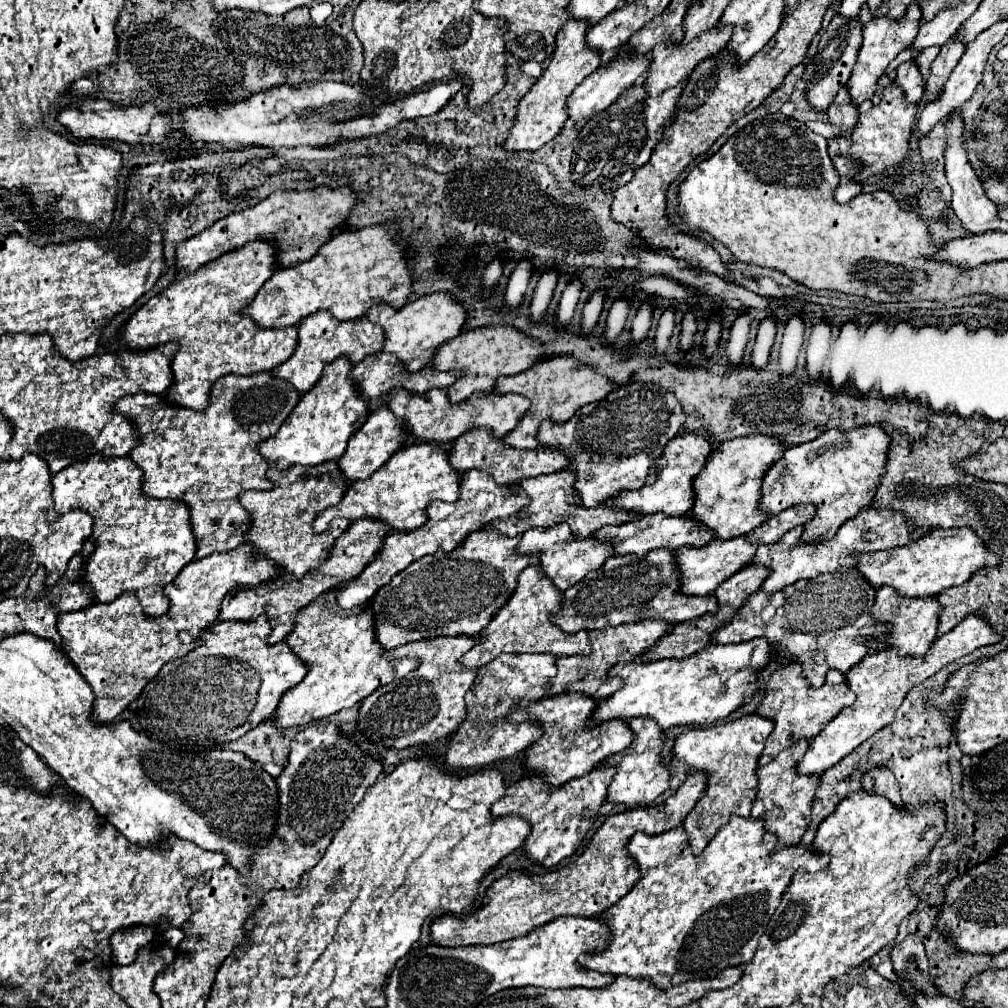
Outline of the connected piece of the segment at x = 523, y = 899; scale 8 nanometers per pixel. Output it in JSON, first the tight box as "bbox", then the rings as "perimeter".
{"bbox":[431,773,705,947],"perimeter":[[[689,773],[685,783],[671,795],[667,797],[663,803],[659,805],[647,805],[647,807],[635,807],[617,815],[607,817],[607,821],[595,831],[595,835],[591,837],[587,849],[577,857],[577,861],[555,869],[553,873],[547,873],[543,877],[527,877],[525,873],[519,871],[511,871],[505,877],[497,879],[485,893],[483,905],[465,921],[457,919],[457,917],[441,917],[431,925],[431,943],[437,945],[445,945],[445,947],[461,947],[461,945],[493,945],[493,943],[503,943],[509,939],[517,939],[517,937],[525,937],[529,935],[535,927],[541,927],[549,921],[539,921],[541,917],[559,917],[559,915],[581,915],[583,911],[587,911],[583,905],[593,903],[593,917],[601,915],[603,911],[607,911],[611,905],[615,905],[631,887],[633,883],[637,883],[639,879],[639,871],[637,865],[631,861],[631,857],[625,851],[627,841],[637,833],[643,831],[647,835],[661,835],[667,833],[669,829],[675,829],[681,825],[681,819],[685,819],[685,815],[693,809],[695,801],[703,795],[705,791],[705,775],[701,773]]]}

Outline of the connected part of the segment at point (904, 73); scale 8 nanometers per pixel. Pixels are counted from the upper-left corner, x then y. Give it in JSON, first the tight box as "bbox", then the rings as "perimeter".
{"bbox":[893,61,925,103],"perimeter":[[[915,61],[901,63],[899,69],[897,69],[897,77],[895,77],[893,83],[903,89],[905,103],[919,103],[921,101],[925,81],[923,81],[923,77],[921,77],[919,67],[915,65]]]}

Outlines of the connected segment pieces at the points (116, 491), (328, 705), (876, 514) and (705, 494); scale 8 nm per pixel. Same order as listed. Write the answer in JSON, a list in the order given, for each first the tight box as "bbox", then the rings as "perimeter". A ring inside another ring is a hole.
[{"bbox":[53,455,195,617],"perimeter":[[[101,455],[61,469],[53,477],[53,501],[57,515],[81,509],[93,517],[91,539],[95,549],[83,565],[83,583],[91,589],[97,599],[95,603],[111,603],[127,591],[139,599],[145,617],[161,617],[169,609],[163,587],[195,555],[195,539],[185,503],[141,495],[141,469],[129,457],[107,459]]]},{"bbox":[273,595,395,731],"perimeter":[[[319,595],[319,599],[315,599],[313,603],[309,603],[307,607],[303,607],[297,613],[295,629],[285,637],[285,643],[309,667],[309,673],[305,675],[305,679],[301,683],[297,683],[293,689],[283,693],[279,705],[273,713],[275,727],[281,731],[285,731],[289,727],[305,727],[311,721],[329,717],[347,707],[355,707],[359,701],[363,701],[367,695],[371,695],[379,685],[387,685],[395,679],[393,661],[387,661],[383,657],[385,649],[377,647],[377,643],[373,639],[373,615],[367,607],[369,603],[365,603],[361,607],[353,607],[349,611],[337,611],[337,607],[331,607],[331,611],[323,611],[321,599],[325,599],[325,597]]]},{"bbox":[749,509,919,595],"perimeter":[[[863,509],[857,517],[851,521],[845,521],[841,529],[835,533],[833,539],[821,541],[821,543],[811,543],[809,547],[801,547],[797,543],[797,537],[801,537],[801,527],[795,527],[793,531],[785,533],[777,543],[771,545],[761,545],[751,559],[749,565],[763,565],[769,575],[761,585],[761,591],[767,591],[769,595],[775,591],[781,591],[783,587],[799,581],[799,579],[813,579],[821,573],[845,573],[849,567],[853,567],[855,559],[853,555],[859,553],[875,553],[883,549],[893,549],[901,547],[913,539],[919,537],[919,533],[907,525],[907,521],[899,513],[891,511],[877,511],[877,509]]]},{"bbox":[687,435,785,539],"perimeter":[[[765,435],[739,437],[715,447],[707,457],[701,475],[693,479],[695,499],[687,517],[705,525],[713,533],[713,539],[733,539],[749,533],[765,521],[765,515],[757,511],[757,499],[761,497],[761,475],[765,475],[771,461],[781,459],[783,449],[785,447],[781,447],[777,439],[769,439]]]}]

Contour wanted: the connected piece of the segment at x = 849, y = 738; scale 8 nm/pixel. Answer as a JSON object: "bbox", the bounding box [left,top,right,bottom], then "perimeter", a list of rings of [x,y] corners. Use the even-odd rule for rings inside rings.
{"bbox":[795,615,1001,777],"perimeter":[[[971,615],[971,617],[963,619],[955,629],[951,629],[949,633],[935,639],[933,645],[929,647],[929,651],[921,657],[899,659],[893,649],[883,649],[879,653],[867,655],[865,659],[861,659],[861,663],[857,663],[855,667],[851,667],[845,673],[845,683],[847,683],[849,691],[855,693],[855,703],[849,707],[843,707],[837,717],[833,717],[829,723],[825,723],[821,727],[819,735],[809,743],[805,757],[795,765],[795,771],[799,775],[817,775],[819,777],[829,767],[837,765],[855,747],[859,747],[865,739],[869,739],[877,729],[891,723],[897,707],[901,705],[903,697],[907,695],[907,691],[913,685],[923,683],[925,679],[935,675],[941,667],[957,661],[959,657],[963,657],[983,645],[993,645],[999,641],[1001,641],[1001,637],[989,627],[989,623],[983,621],[983,617]]]}

